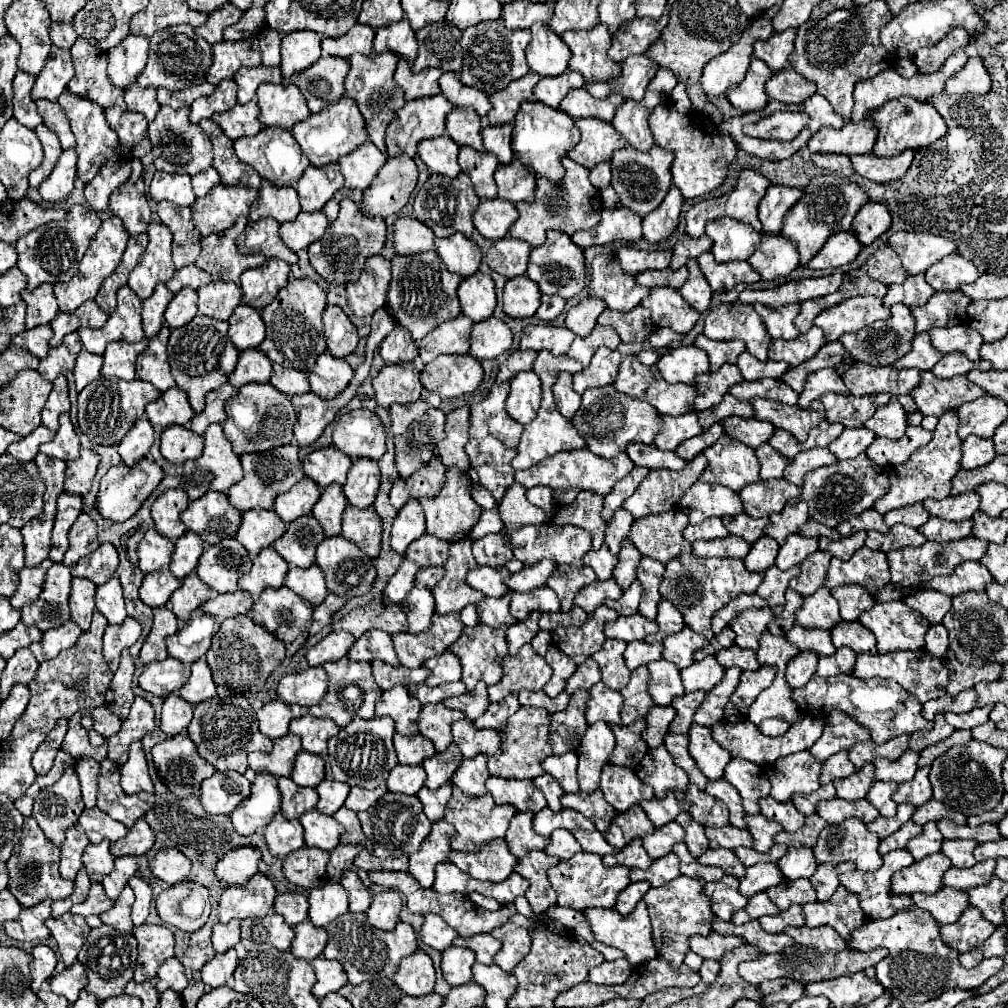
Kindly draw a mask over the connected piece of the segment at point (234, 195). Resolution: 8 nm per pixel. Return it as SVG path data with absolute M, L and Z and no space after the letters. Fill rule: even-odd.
M218 184L218 186L214 186L214 190L210 190L208 196L198 198L194 202L194 206L190 206L192 208L192 222L202 232L202 236L220 234L220 232L232 228L240 216L246 218L250 212L250 204L252 204L252 198L250 198L250 190L246 186L222 186L222 184Z

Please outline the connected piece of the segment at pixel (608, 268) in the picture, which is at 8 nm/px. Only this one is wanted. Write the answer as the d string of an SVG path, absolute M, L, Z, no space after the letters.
M598 254L592 262L590 296L602 298L608 308L628 312L646 298L650 288L640 286L634 276L624 274L614 254Z

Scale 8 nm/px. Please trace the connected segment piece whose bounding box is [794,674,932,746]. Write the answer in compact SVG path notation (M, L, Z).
M848 674L828 678L814 676L806 688L794 690L794 700L806 716L826 718L832 710L846 712L854 722L870 732L872 742L878 746L900 734L914 734L920 730L930 730L932 726L932 722L922 718L922 704L894 680L858 680Z

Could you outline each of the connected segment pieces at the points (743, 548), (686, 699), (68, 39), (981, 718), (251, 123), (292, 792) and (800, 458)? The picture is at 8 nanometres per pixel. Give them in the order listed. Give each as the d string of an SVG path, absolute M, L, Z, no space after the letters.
M728 536L726 540L708 540L708 542L694 542L692 550L696 556L712 558L712 556L726 556L726 558L746 558L750 552L750 544L738 536Z
M690 692L690 694L684 694L680 698L674 698L672 706L676 708L678 716L670 724L670 732L674 732L674 734L688 734L690 726L694 722L694 714L696 714L696 710L702 704L704 698L706 698L704 692Z
M52 22L49 28L49 36L52 44L56 44L58 48L66 48L66 50L72 48L72 44L78 38L72 23L56 24L56 22Z
M984 706L984 708L974 708L966 714L952 714L952 712L946 712L944 718L948 724L952 724L954 728L976 728L980 724L986 724L988 722L988 714L990 714L992 706Z
M252 100L248 104L236 104L228 112L214 114L212 120L222 128L222 132L230 140L236 140L240 136L254 136L262 130L262 126L258 122L256 100Z
M278 778L278 788L282 792L282 814L286 818L300 818L318 804L318 794L314 788L300 788L290 778Z
M812 448L812 450L806 450L806 452L800 452L792 464L790 464L790 470L786 470L786 480L796 484L796 486L802 486L804 484L804 476L820 466L830 466L830 464L836 464L838 458L828 450L828 448Z

